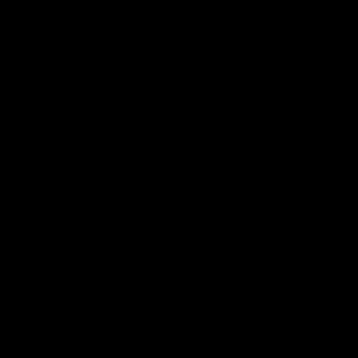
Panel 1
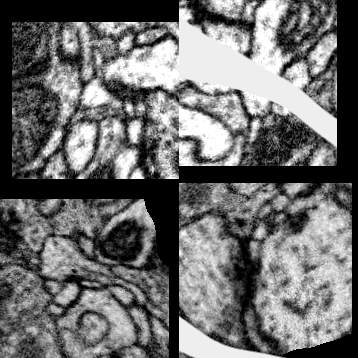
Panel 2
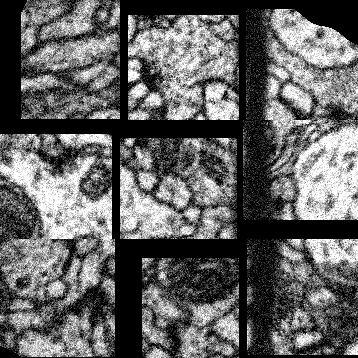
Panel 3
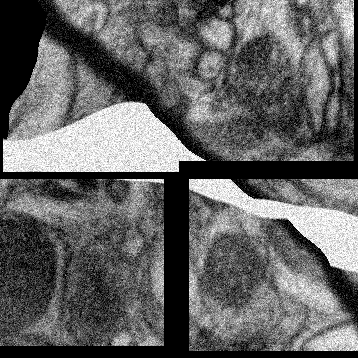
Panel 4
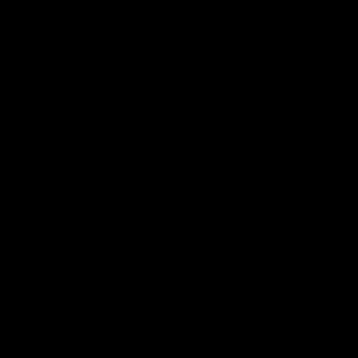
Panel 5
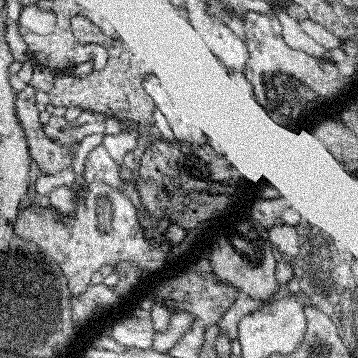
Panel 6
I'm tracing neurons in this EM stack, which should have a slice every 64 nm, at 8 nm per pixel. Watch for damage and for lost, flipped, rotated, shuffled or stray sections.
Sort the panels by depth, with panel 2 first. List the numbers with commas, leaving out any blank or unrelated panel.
2, 4, 6, 3

